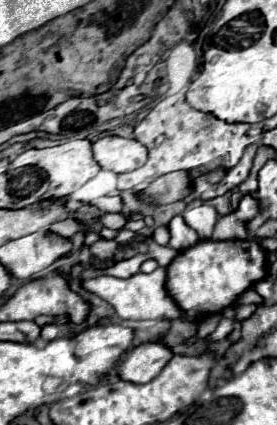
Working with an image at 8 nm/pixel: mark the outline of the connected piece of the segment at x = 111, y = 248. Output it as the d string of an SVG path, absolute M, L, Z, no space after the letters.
M112 240L112 242L96 242L96 244L92 244L90 248L92 248L92 252L94 252L94 256L96 256L96 258L108 260L108 258L112 258L112 256L116 254L118 244L116 244L114 240Z

